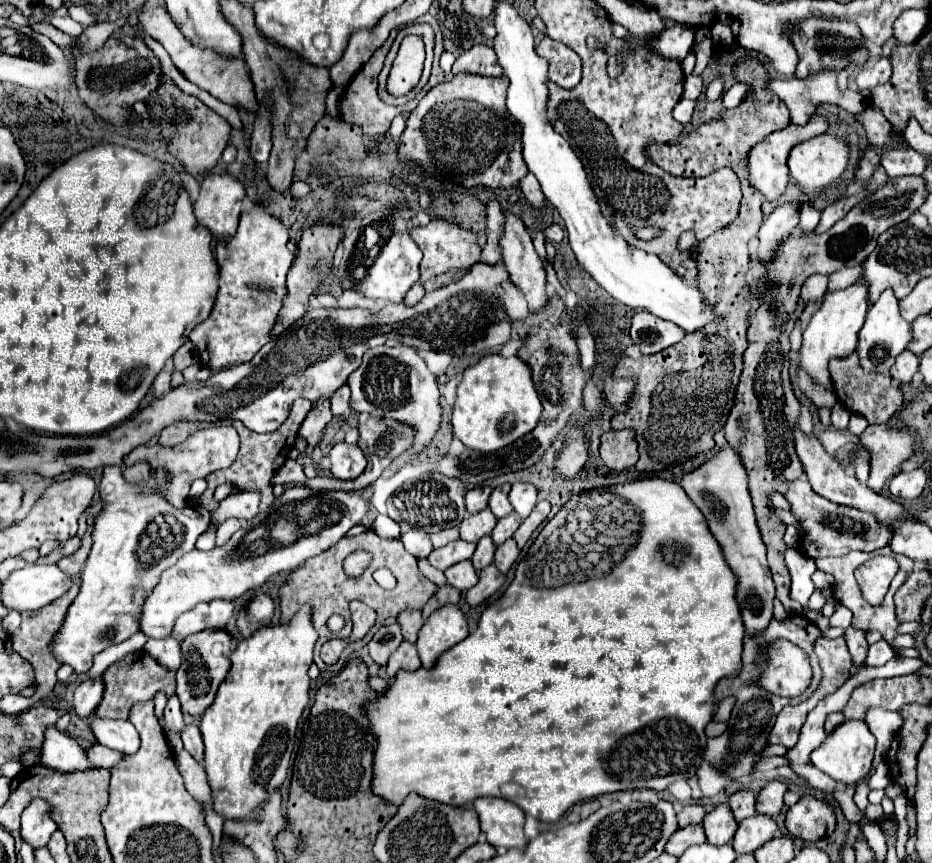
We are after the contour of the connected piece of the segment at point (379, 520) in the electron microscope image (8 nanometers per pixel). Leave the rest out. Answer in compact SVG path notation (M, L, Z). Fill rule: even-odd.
M378 515L372 529L380 535L380 537L388 537L388 539L398 539L400 537L400 527L396 521L392 521L388 515Z

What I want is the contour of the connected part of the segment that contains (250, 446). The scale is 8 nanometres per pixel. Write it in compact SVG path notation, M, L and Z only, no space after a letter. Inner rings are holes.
M296 399L296 405L292 405L292 411L288 415L288 419L272 433L266 433L266 435L256 435L254 431L246 429L239 420L233 420L232 425L236 427L238 435L240 435L240 453L236 457L236 461L232 463L232 467L228 469L220 469L212 475L206 477L208 481L208 489L204 491L204 495L198 499L200 507L208 509L209 512L214 512L218 506L214 498L214 492L216 487L220 483L232 483L232 485L238 485L242 491L254 491L254 489L260 489L262 493L262 507L268 507L274 503L274 493L272 493L272 485L270 485L270 479L272 475L282 467L282 463L288 459L288 453L292 451L294 443L296 443L296 437L298 437L298 429L304 421L304 417L308 415L308 411L312 409L312 403L308 399Z

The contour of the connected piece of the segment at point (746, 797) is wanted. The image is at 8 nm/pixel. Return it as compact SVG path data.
M738 791L728 801L728 805L730 805L736 821L752 817L756 813L754 811L754 803L756 803L756 795L752 791Z

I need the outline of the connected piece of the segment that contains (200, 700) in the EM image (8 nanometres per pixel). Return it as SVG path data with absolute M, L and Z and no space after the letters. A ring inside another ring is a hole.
M220 629L200 631L182 643L184 663L176 673L176 679L178 679L176 695L182 703L182 713L196 717L196 715L202 715L214 703L216 691L230 669L230 655L234 653L234 649L236 649L236 639Z

